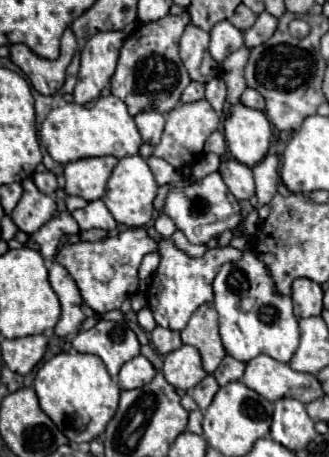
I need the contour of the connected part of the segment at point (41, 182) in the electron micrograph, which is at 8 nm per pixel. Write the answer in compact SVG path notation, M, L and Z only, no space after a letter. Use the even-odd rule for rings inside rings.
M44 172L44 174L34 174L34 182L38 186L40 192L44 194L54 194L58 190L58 178L52 172Z

